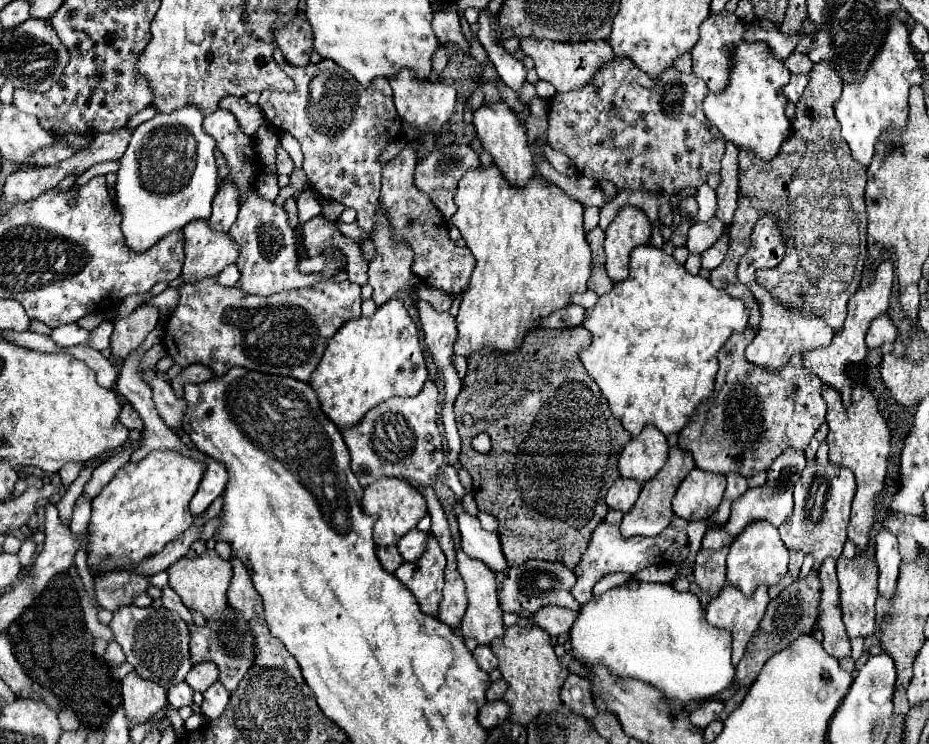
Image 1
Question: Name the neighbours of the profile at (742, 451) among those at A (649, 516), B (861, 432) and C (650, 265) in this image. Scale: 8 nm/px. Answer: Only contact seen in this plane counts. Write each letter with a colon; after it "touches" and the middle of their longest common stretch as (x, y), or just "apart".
A: touches (688, 452)
B: touches (824, 401)
C: touches (715, 376)

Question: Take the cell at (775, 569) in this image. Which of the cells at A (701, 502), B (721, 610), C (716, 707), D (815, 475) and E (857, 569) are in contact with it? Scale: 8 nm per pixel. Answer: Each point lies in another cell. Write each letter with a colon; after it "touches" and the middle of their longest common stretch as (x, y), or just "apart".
A: apart
B: touches (742, 592)
C: apart
D: touches (782, 540)
E: apart

